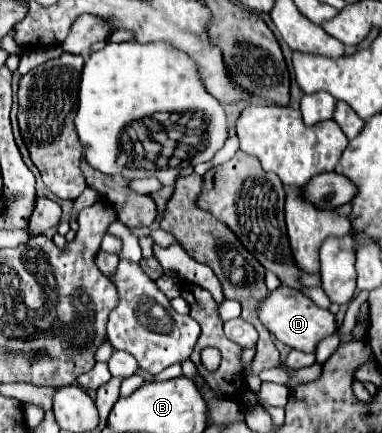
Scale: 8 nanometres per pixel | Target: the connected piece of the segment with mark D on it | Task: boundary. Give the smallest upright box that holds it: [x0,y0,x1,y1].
[258,285,336,353]

